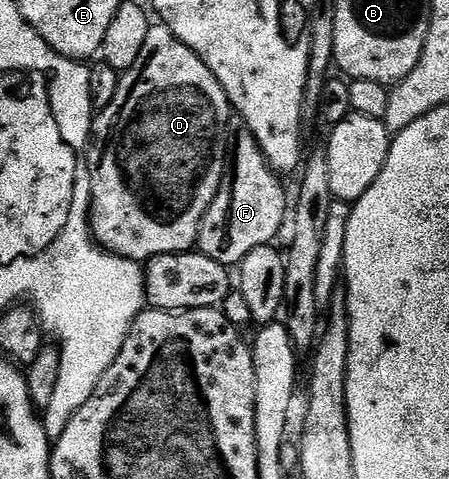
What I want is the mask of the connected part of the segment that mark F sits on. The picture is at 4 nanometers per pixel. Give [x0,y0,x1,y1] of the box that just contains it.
[196,119,287,267]

